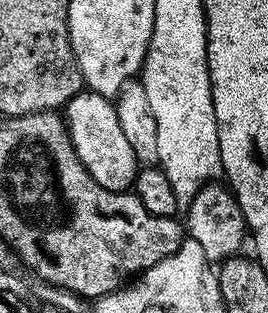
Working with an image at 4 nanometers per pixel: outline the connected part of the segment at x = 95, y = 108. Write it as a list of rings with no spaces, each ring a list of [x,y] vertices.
[[[82,90],[78,96],[71,98],[69,103],[65,105],[63,119],[69,129],[71,142],[75,146],[75,154],[79,158],[79,162],[83,162],[87,174],[91,174],[91,178],[95,178],[95,182],[99,182],[99,186],[112,192],[130,191],[137,180],[139,163],[135,152],[131,150],[131,145],[123,134],[119,114],[114,108],[114,101],[110,97],[101,96],[98,92]]]

